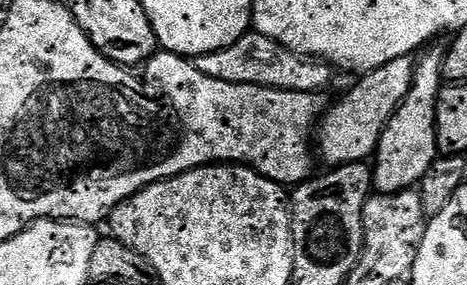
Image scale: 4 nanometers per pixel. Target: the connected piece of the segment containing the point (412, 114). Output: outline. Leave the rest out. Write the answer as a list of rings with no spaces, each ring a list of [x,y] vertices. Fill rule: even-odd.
[[[428,47],[418,57],[413,74],[413,86],[409,86],[409,94],[405,94],[405,98],[399,104],[399,109],[389,118],[387,129],[381,134],[379,145],[375,148],[373,188],[380,196],[412,191],[423,183],[425,174],[429,174],[429,170],[440,155],[437,106],[439,91],[445,87],[443,79],[445,52],[442,47],[440,49],[435,47]]]

